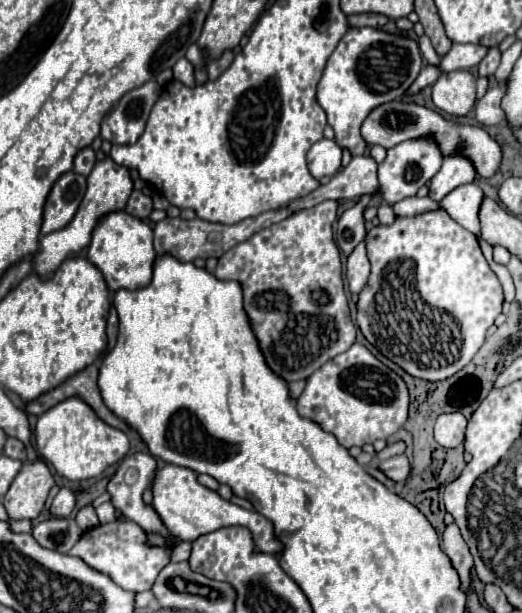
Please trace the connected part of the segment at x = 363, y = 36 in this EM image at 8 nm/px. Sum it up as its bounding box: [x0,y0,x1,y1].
[318,28,422,154]

